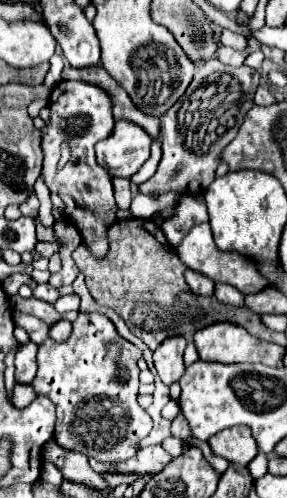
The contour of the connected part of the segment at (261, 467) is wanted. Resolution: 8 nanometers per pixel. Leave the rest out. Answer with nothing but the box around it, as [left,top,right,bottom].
[247,452,269,480]

